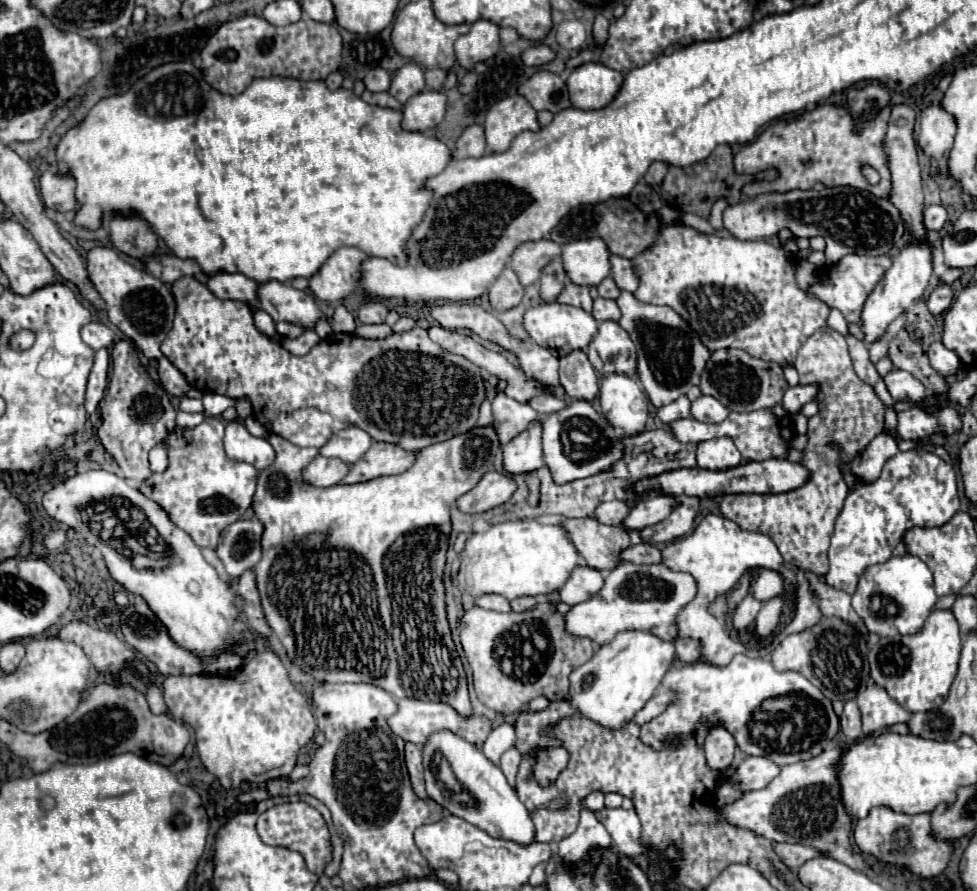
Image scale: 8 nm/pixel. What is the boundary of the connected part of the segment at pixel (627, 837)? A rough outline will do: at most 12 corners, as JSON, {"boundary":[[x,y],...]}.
{"boundary":[[604,808],[596,818],[614,846],[642,868],[650,868],[648,848],[640,844],[634,810]]}

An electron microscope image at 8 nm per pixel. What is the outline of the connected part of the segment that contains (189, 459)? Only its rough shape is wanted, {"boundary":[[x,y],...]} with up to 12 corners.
{"boundary":[[210,416],[168,436],[140,492],[200,548],[252,504],[252,464]]}

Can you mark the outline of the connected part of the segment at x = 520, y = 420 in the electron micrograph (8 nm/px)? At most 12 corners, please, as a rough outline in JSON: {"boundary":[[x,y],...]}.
{"boundary":[[496,394],[494,426],[502,444],[542,422],[528,404]]}

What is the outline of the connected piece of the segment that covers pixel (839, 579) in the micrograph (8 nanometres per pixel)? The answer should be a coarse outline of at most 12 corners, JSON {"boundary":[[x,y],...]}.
{"boundary":[[920,448],[876,482],[846,466],[826,584],[854,594],[914,528],[960,508],[956,470]]}

